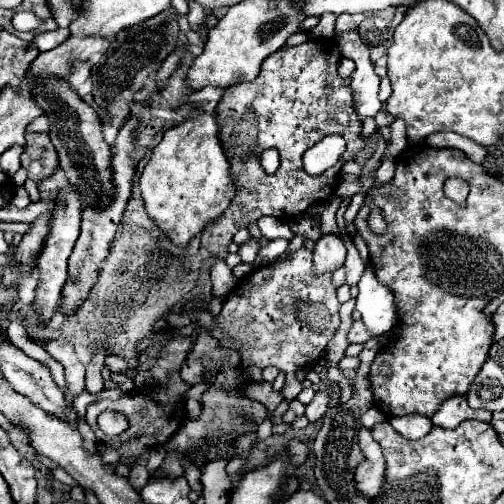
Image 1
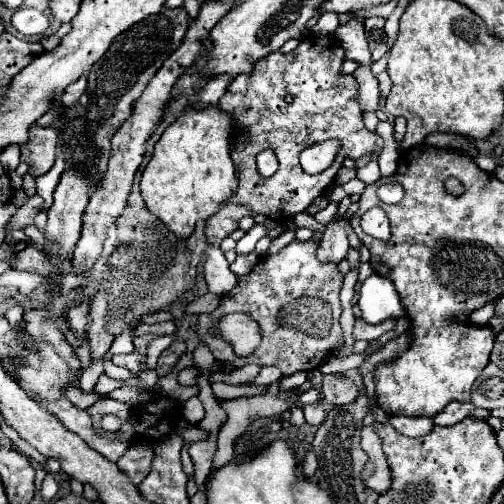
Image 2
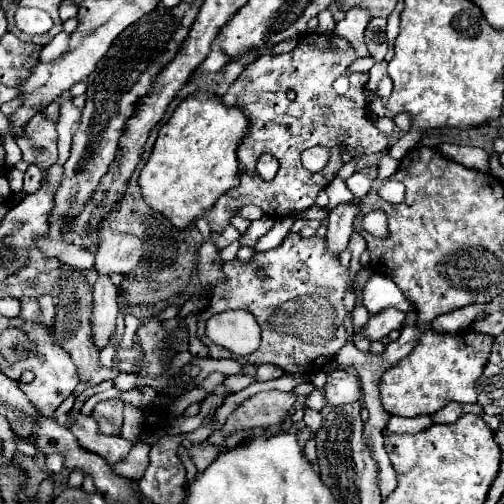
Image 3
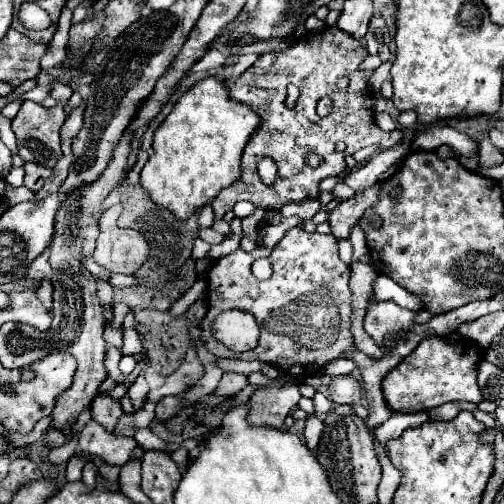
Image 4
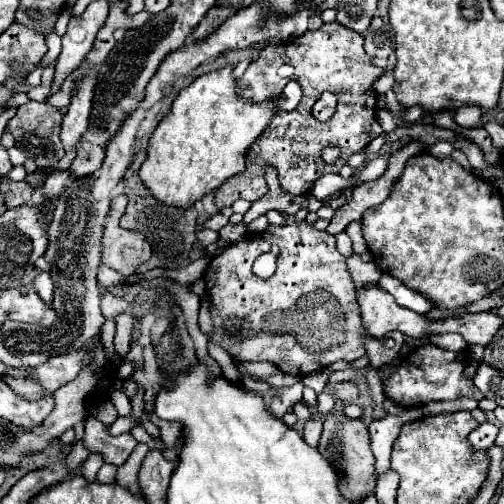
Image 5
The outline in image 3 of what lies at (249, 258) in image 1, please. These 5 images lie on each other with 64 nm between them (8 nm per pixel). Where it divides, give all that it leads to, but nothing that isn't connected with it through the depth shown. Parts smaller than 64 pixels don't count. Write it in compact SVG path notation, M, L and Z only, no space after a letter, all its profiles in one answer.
M264 214L260 220L254 220L254 222L250 224L250 228L244 232L244 236L242 236L242 242L240 242L240 244L254 246L254 244L256 244L256 240L258 240L260 236L264 236L272 226L274 226L274 220L272 220L270 216L266 216L266 214Z

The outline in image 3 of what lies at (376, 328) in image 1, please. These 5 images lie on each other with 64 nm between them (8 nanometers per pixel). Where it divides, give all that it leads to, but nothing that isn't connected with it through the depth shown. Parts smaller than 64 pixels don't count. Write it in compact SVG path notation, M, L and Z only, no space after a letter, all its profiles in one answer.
M374 274L368 280L368 284L364 286L362 302L370 314L374 314L386 306L396 306L402 312L414 310L414 304L400 292L400 288L388 276L382 276L382 274Z

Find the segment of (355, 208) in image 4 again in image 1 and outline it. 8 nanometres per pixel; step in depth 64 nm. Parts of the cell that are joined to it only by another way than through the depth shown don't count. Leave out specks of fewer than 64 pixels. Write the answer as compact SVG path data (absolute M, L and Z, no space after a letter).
M322 234L314 246L316 272L334 272L344 264L346 246L338 234Z

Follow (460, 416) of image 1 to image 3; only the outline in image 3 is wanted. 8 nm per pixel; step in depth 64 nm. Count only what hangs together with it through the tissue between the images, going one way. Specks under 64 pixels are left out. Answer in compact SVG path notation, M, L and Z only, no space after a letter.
M450 402L444 408L440 408L438 412L432 414L432 420L436 424L452 424L458 416L472 412L472 414L482 414L482 406L480 404L458 404L458 402Z

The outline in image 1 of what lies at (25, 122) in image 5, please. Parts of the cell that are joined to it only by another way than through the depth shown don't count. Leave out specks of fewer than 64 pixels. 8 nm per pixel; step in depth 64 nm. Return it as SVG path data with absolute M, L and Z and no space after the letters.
M30 132L22 152L22 166L28 170L28 178L38 182L58 168L58 154L48 132Z

